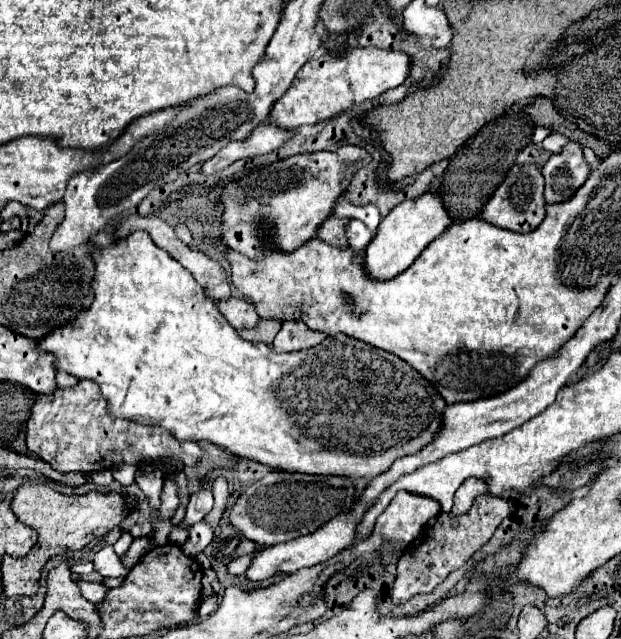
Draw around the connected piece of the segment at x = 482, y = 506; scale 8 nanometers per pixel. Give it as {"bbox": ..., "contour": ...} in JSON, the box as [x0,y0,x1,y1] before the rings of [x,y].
{"bbox":[392,496,510,604],"contour":[[[478,496],[472,504],[472,508],[464,516],[456,516],[456,520],[448,518],[448,514],[436,514],[428,520],[428,524],[422,528],[420,536],[408,546],[404,556],[398,562],[398,574],[392,588],[392,602],[404,604],[408,598],[416,594],[428,594],[438,584],[444,582],[444,578],[464,566],[496,532],[500,522],[508,516],[510,504],[504,498],[496,496]]]}

